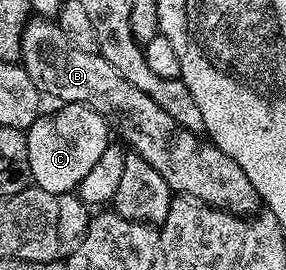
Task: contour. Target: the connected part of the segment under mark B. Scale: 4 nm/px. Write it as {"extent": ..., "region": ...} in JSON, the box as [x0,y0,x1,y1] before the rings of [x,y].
{"extent":[20,18,261,217],"region":[[[29,18],[22,33],[20,63],[26,73],[30,73],[30,81],[34,81],[45,96],[53,95],[64,105],[83,103],[100,114],[135,154],[141,155],[151,167],[162,173],[162,181],[166,181],[174,193],[180,194],[181,191],[189,195],[189,200],[207,203],[209,207],[241,217],[251,217],[261,208],[259,193],[230,156],[197,132],[181,129],[170,113],[154,105],[142,89],[130,85],[110,61],[98,53],[82,53],[82,49],[74,49],[70,41],[66,41],[59,22]]]}

